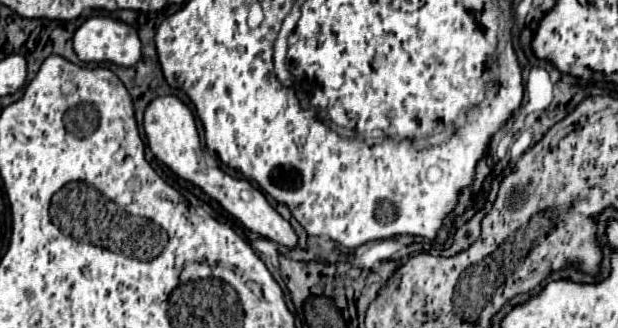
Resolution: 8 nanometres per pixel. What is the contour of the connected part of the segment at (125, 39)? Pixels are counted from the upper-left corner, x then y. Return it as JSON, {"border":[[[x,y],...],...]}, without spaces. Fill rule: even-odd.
{"border":[[[91,16],[85,20],[73,36],[73,48],[83,62],[113,62],[119,66],[133,66],[141,58],[141,42],[137,30],[111,16]]]}

